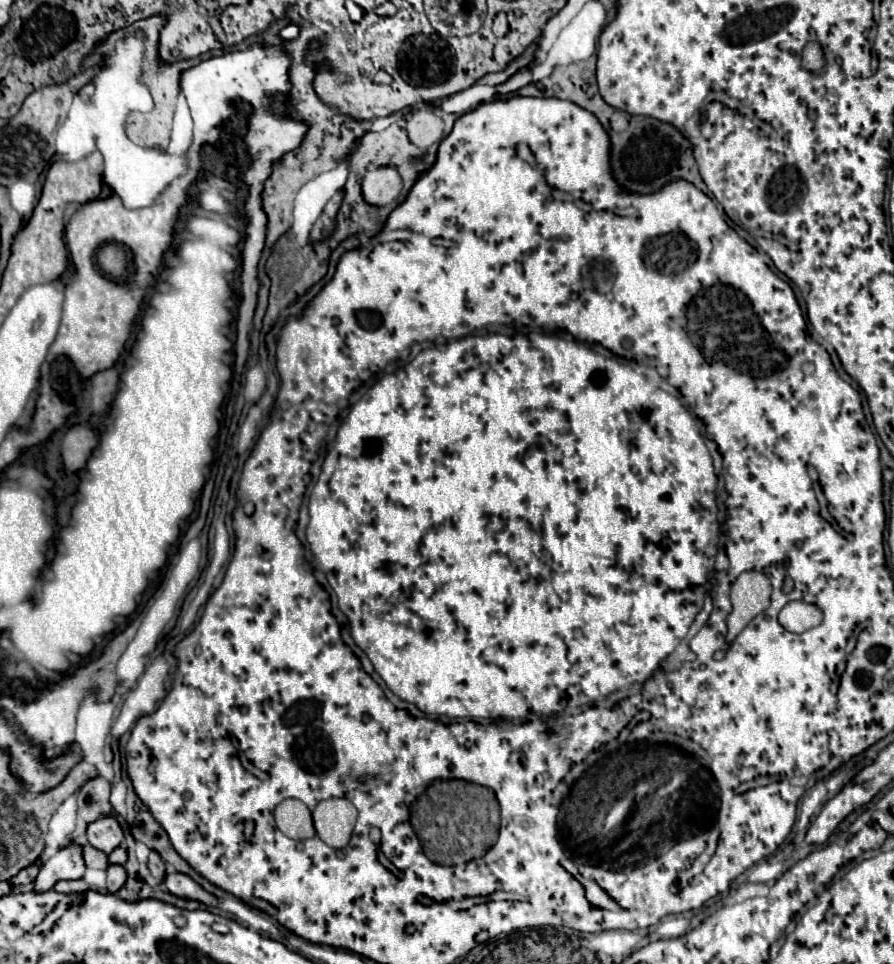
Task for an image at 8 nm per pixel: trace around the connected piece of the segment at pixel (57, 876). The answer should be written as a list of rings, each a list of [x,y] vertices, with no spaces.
[[[75,842],[49,859],[45,859],[43,852],[42,858],[43,866],[34,884],[35,892],[51,890],[57,880],[79,880],[85,874],[83,856],[79,852],[79,844],[75,844]]]

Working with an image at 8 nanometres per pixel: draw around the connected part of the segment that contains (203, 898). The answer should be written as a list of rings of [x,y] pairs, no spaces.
[[[173,872],[173,874],[165,874],[165,886],[169,890],[169,894],[183,898],[183,900],[197,900],[203,902],[205,906],[213,908],[217,904],[217,898],[213,894],[209,894],[207,890],[203,890],[191,876],[181,874],[181,872]]]

